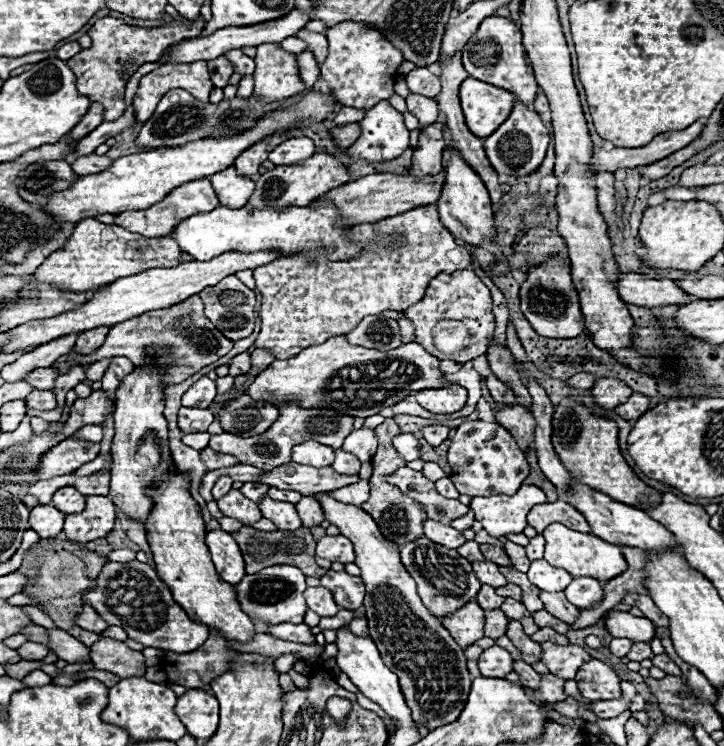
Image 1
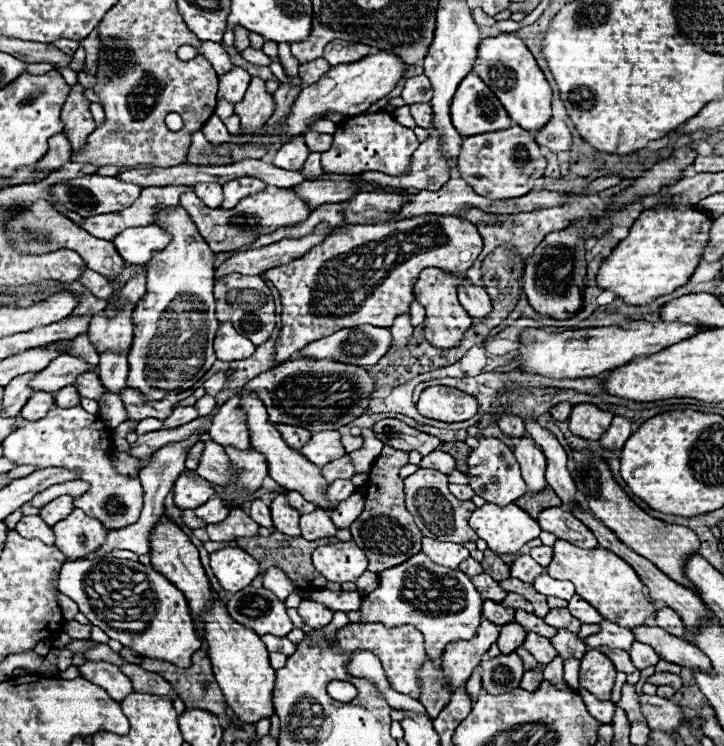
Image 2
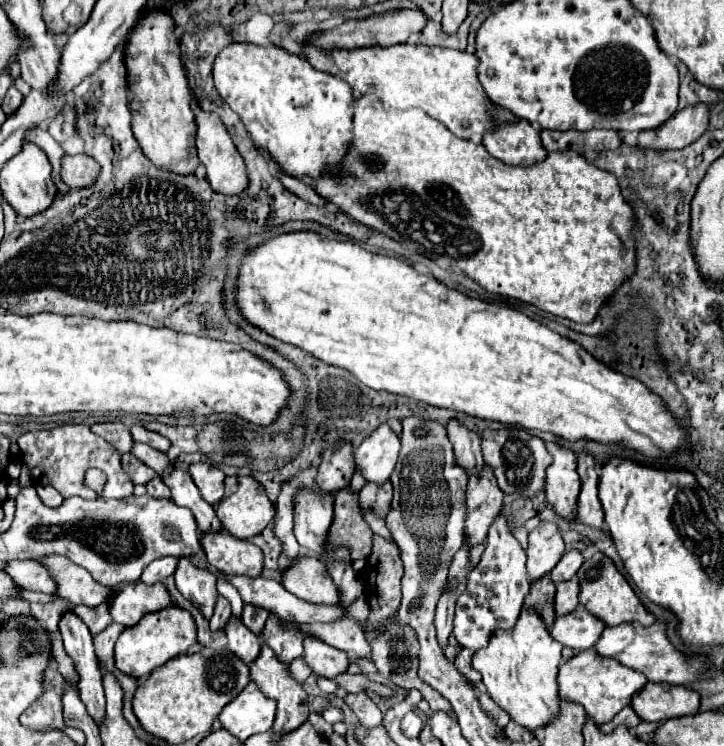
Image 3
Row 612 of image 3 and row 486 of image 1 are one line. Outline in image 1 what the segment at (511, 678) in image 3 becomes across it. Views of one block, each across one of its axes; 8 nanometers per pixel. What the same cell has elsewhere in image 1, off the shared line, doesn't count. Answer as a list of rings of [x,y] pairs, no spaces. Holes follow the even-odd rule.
[[[522,484],[514,496],[494,494],[494,496],[476,496],[470,502],[470,508],[476,514],[476,520],[482,522],[484,530],[490,536],[502,538],[510,532],[520,534],[526,528],[526,514],[532,506],[548,502],[546,494],[538,486]]]

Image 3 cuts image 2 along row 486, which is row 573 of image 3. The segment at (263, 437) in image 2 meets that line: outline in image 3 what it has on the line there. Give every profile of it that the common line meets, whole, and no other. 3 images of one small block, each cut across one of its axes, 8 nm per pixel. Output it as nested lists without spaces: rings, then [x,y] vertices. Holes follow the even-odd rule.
[[[316,556],[298,558],[282,576],[282,584],[288,592],[310,604],[338,604],[340,590],[328,578],[326,566]]]

